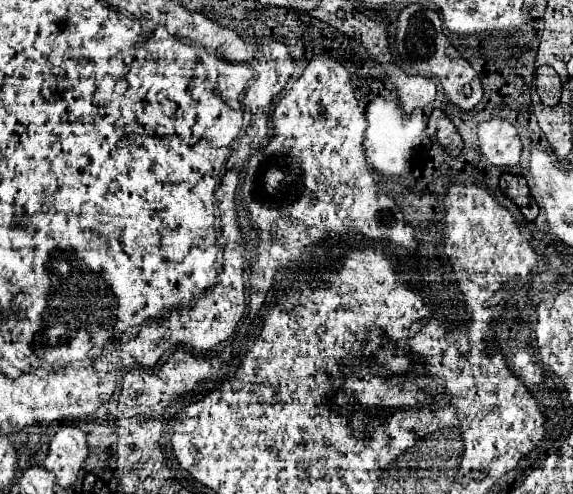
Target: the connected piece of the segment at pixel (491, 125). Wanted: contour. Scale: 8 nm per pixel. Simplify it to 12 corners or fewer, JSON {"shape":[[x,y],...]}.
{"shape":[[505,119],[479,125],[483,157],[497,167],[521,159],[521,137]]}

